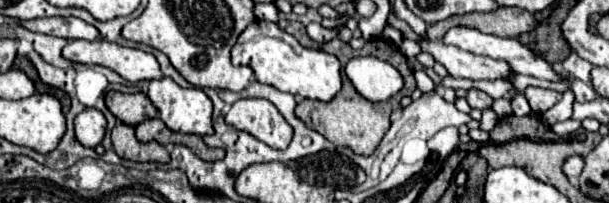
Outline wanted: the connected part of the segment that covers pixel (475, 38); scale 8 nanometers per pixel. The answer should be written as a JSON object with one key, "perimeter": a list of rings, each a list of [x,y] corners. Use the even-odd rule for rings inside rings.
{"perimeter":[[[455,26],[447,30],[447,34],[443,36],[443,44],[453,44],[471,54],[505,60],[515,74],[529,74],[543,80],[559,80],[551,64],[547,64],[541,56],[533,54],[527,46],[519,44],[513,38],[499,38],[499,36],[483,34],[475,28]]]}

